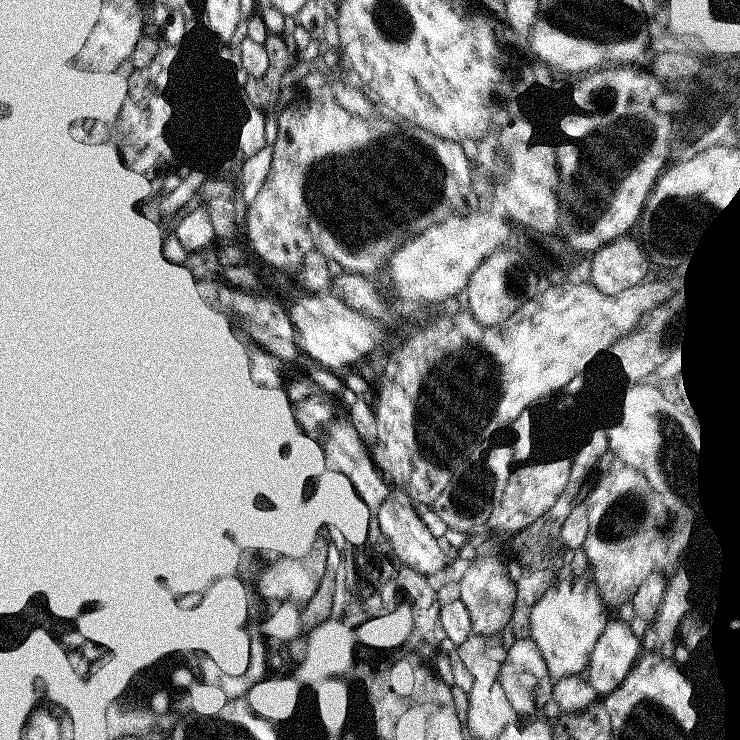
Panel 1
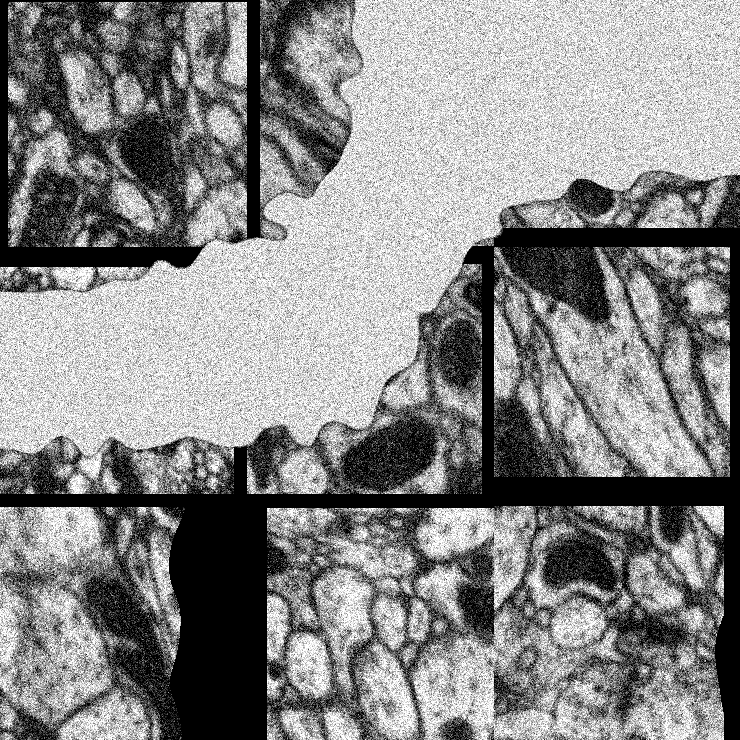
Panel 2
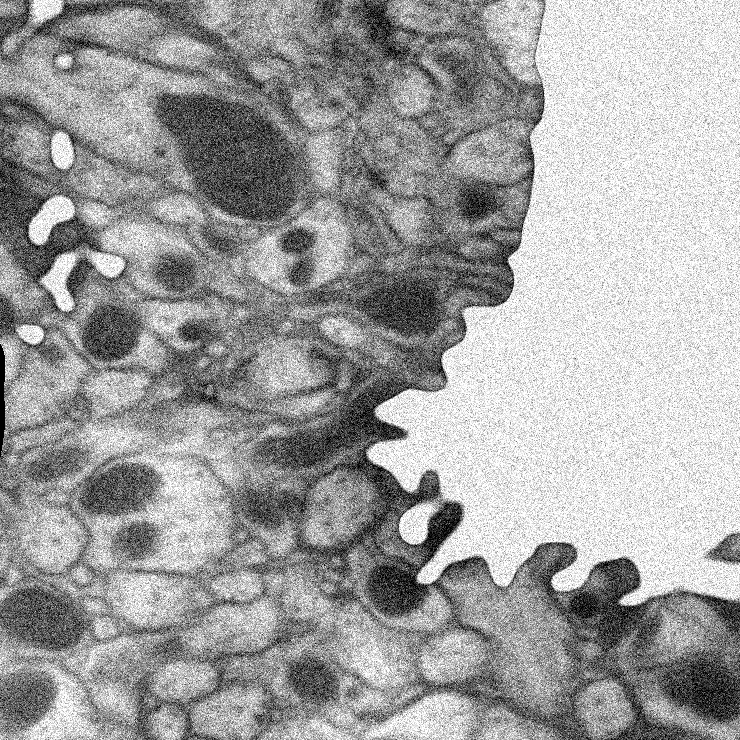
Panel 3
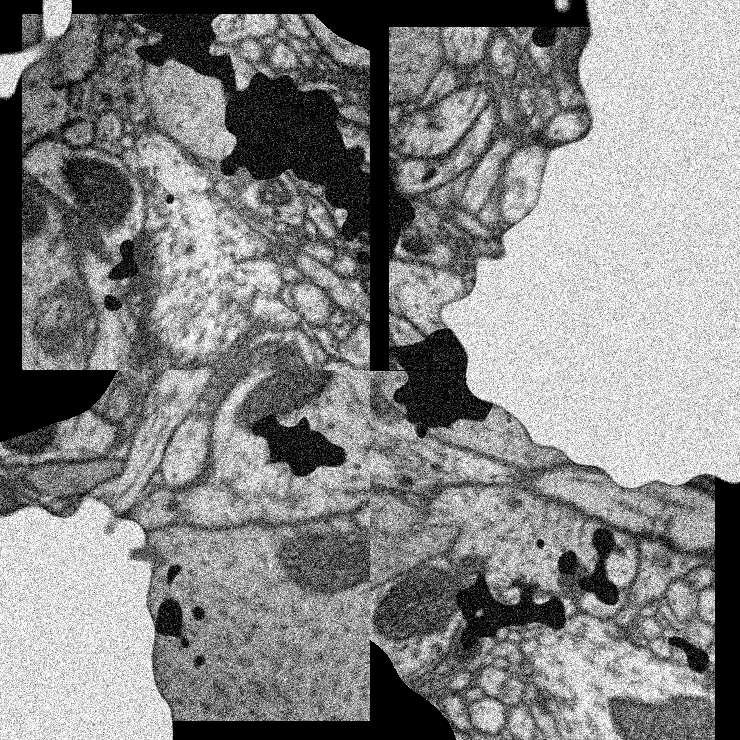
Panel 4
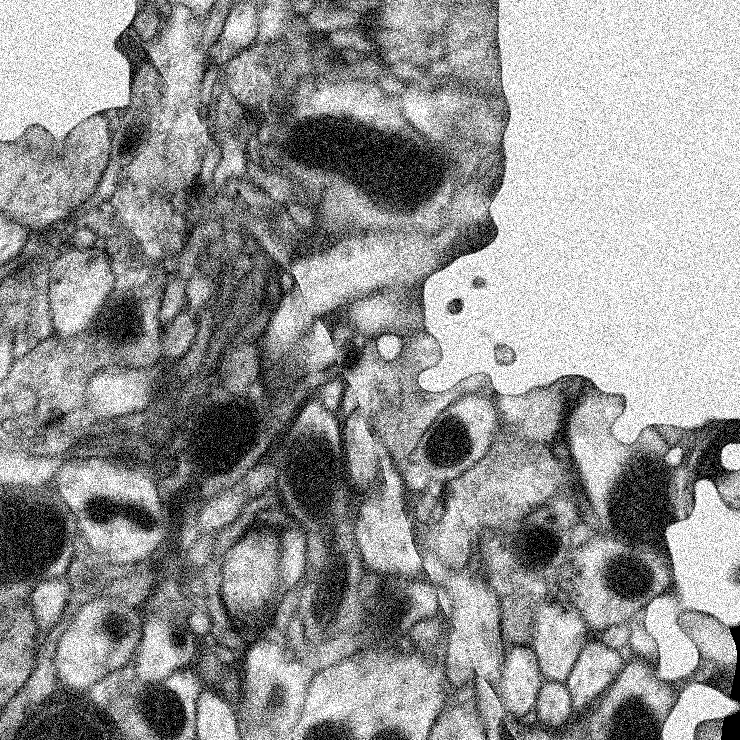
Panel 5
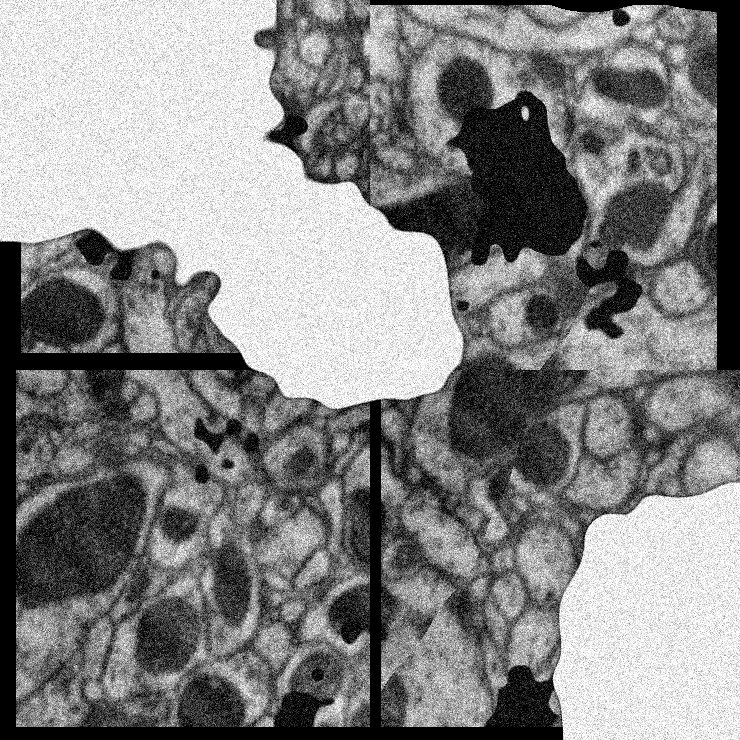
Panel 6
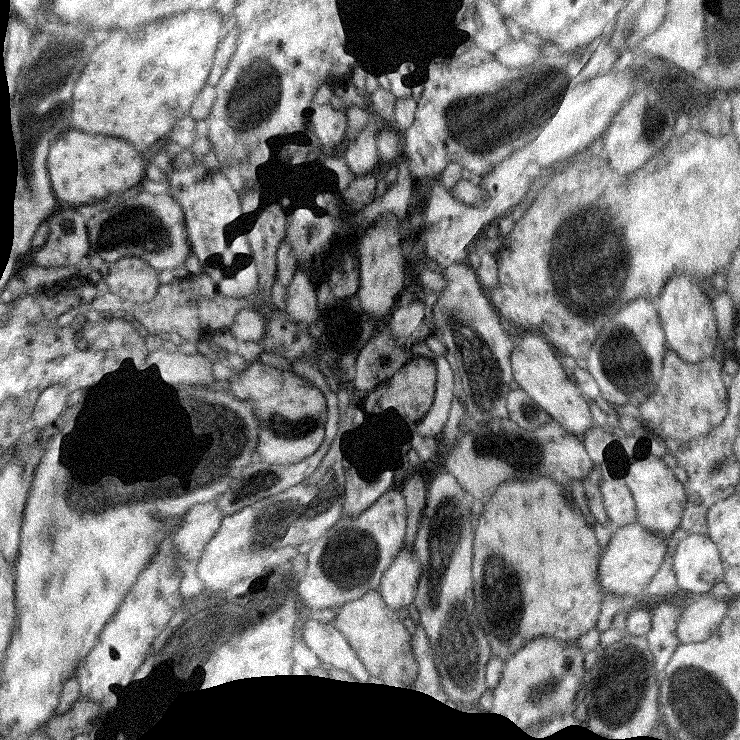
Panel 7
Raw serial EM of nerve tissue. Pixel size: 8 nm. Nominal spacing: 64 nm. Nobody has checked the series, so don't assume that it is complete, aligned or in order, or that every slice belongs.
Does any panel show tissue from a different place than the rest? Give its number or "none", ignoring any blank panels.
4

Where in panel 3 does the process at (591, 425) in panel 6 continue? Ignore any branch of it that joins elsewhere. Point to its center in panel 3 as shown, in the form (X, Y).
(453, 655)

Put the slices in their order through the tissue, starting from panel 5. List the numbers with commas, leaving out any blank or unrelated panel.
5, 3, 2, 7, 1, 6

